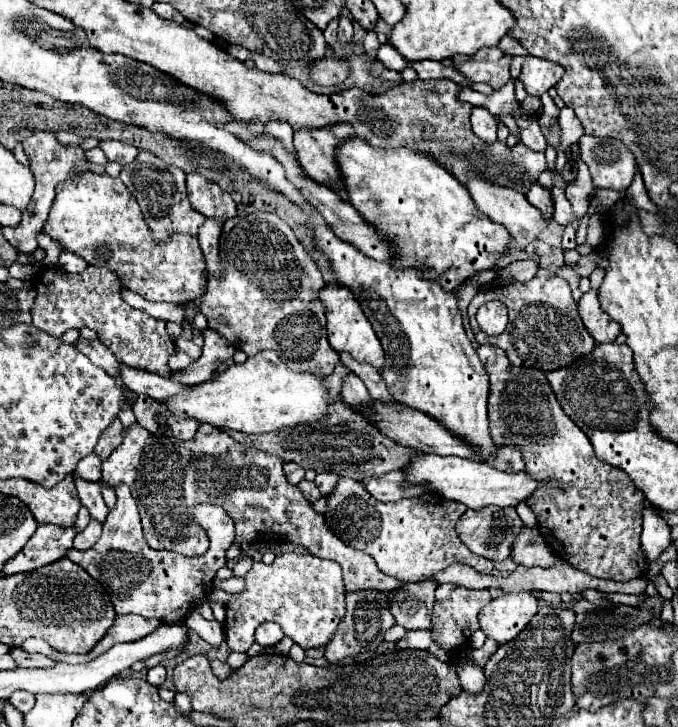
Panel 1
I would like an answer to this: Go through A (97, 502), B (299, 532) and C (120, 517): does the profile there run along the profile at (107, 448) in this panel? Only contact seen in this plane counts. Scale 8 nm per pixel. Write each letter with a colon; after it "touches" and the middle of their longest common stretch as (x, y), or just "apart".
A: apart
B: touches (116, 447)
C: apart

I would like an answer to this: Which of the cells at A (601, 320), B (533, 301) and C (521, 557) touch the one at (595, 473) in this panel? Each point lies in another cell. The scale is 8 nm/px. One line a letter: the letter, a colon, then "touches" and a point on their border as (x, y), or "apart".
A: apart
B: touches (509, 360)
C: touches (550, 545)

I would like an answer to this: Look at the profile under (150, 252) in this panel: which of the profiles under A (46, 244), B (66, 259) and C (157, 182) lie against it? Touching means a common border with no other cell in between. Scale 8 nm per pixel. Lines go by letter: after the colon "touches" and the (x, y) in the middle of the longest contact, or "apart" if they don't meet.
A: touches (53, 239)
B: touches (77, 255)
C: touches (146, 221)

